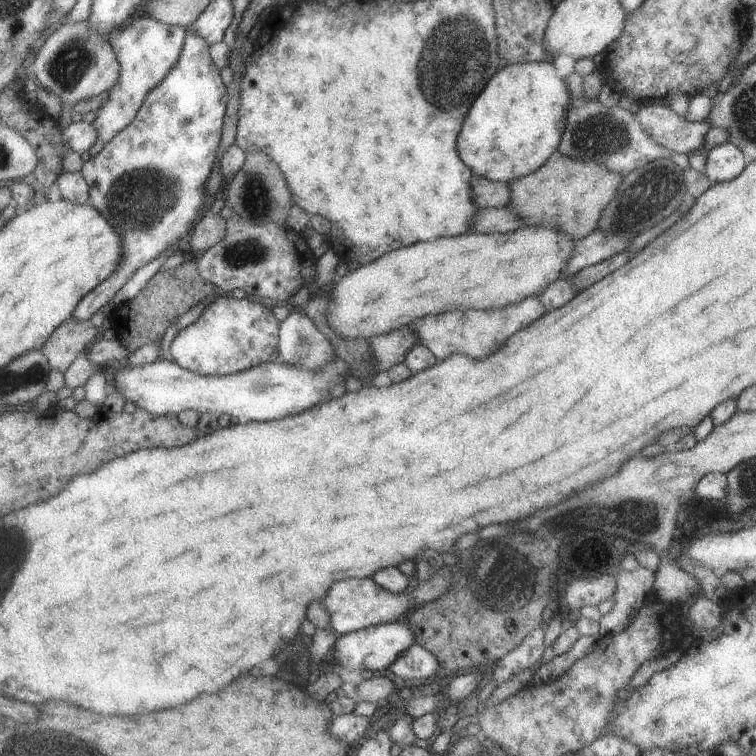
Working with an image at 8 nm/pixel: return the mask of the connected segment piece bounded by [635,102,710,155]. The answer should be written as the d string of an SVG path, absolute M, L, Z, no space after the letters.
M661 102L642 104L639 111L635 114L635 118L641 124L641 128L645 130L645 134L649 134L649 138L655 144L681 154L690 155L692 152L697 152L699 148L703 147L705 133L710 129L707 122L687 121L682 116L671 111L666 103Z

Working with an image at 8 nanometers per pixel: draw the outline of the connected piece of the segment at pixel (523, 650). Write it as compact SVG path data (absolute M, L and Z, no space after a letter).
M544 626L531 629L517 648L500 658L495 669L491 670L491 680L496 683L496 686L509 681L516 673L539 662L544 651L543 639Z

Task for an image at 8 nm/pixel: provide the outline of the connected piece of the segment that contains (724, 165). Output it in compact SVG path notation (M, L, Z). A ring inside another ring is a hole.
M723 143L708 149L703 174L711 184L728 181L735 178L745 168L747 161L736 146Z

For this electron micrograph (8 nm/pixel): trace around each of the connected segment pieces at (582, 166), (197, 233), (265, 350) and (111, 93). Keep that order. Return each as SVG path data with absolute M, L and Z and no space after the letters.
M554 155L535 172L506 183L509 202L505 208L515 212L521 225L551 226L569 234L576 241L595 230L601 211L605 204L609 204L621 178L617 172L611 172L593 160L583 162Z
M207 210L205 215L196 223L190 239L193 257L198 257L219 242L223 242L227 233L228 220L220 216L219 213L213 214Z
M220 294L188 328L181 330L170 344L170 358L197 374L227 376L251 370L253 366L275 362L280 357L282 321L274 310L253 300Z
M149 15L137 18L122 30L112 32L110 39L121 65L121 74L119 82L111 90L107 90L107 98L96 110L96 117L92 122L103 145L109 144L119 132L125 130L137 118L141 106L145 104L147 94L157 88L179 64L186 38L186 27L168 25Z

